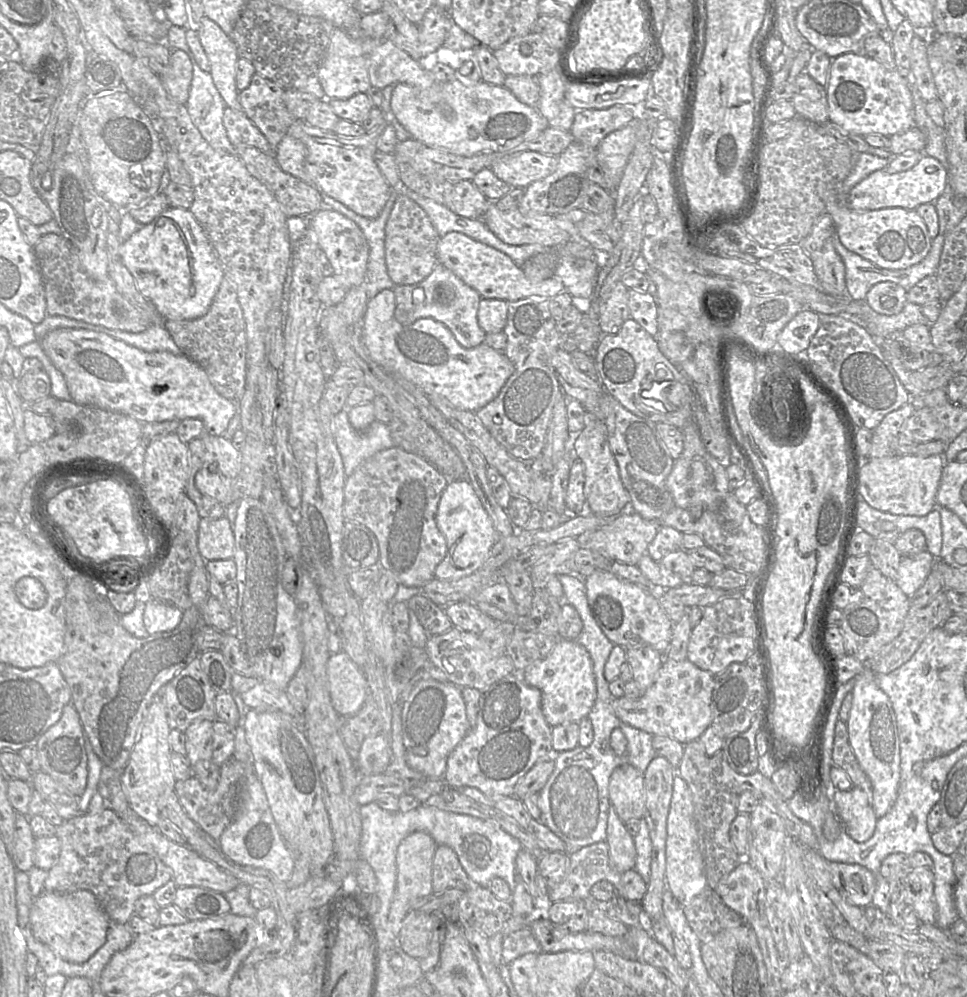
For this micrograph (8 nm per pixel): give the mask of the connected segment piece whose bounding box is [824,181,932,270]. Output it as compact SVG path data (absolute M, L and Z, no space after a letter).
M844 181L837 189L824 195L826 212L834 221L835 230L842 244L850 251L869 260L876 266L889 270L903 270L922 261L930 252L932 238L923 218L916 210L883 208L857 211L849 207L843 191Z

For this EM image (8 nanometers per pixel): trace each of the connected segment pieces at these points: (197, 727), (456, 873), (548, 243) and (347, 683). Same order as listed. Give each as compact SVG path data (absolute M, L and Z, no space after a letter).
M196 720L184 731L186 756L192 766L198 760L212 760L213 722Z
M437 845L432 865L432 892L449 888L466 892L471 885L454 851L445 845Z
M491 202L481 218L500 240L511 245L558 247L573 239L560 227L556 215L524 215L519 209L502 211Z
M343 651L331 654L326 665L331 702L339 715L352 715L364 704L367 681L362 669Z

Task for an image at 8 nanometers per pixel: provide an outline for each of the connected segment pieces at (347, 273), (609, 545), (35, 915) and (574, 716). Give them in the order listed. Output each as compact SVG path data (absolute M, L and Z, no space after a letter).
M323 206L309 216L309 229L315 235L320 248L327 255L335 278L346 289L360 285L364 281L367 271L369 246L358 225L343 214Z
M626 510L602 529L588 531L578 536L576 540L580 548L596 551L611 561L637 565L640 558L647 553L649 544L661 527L658 522L646 520L632 510Z
M88 890L65 893L43 891L34 899L30 926L35 938L64 960L84 963L105 943L110 920L95 895Z
M559 639L542 660L519 672L525 682L541 691L541 707L546 722L552 728L579 723L588 717L596 700L596 680L588 651L576 640Z

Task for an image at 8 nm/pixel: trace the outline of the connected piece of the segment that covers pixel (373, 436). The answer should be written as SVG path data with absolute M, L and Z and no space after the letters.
M344 408L331 419L331 431L341 455L346 477L376 453L394 447L387 424L374 420L364 432L353 429Z

